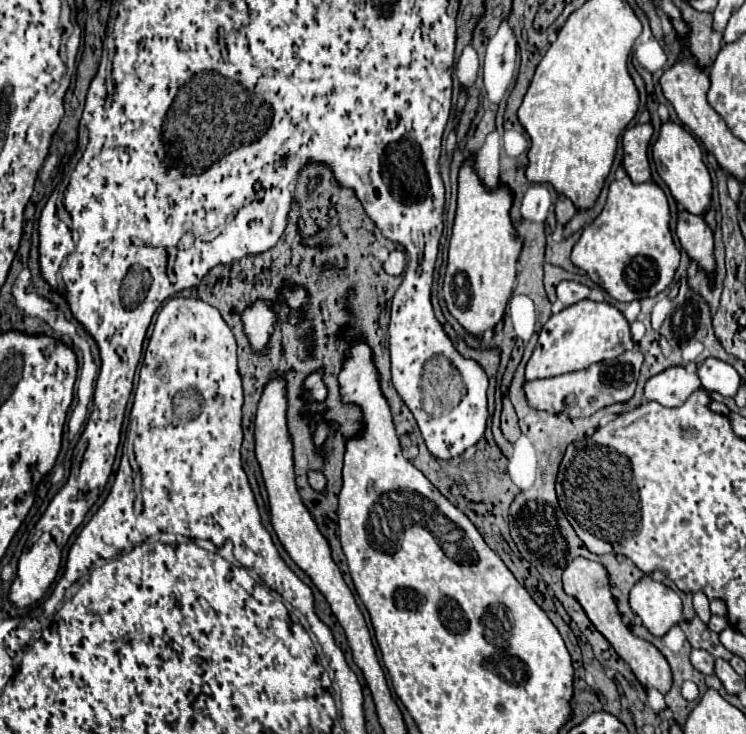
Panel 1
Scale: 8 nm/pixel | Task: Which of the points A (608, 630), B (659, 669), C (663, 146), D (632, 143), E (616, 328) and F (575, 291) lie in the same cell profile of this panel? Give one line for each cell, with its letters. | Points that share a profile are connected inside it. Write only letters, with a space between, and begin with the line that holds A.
A B
C
D
E
F

